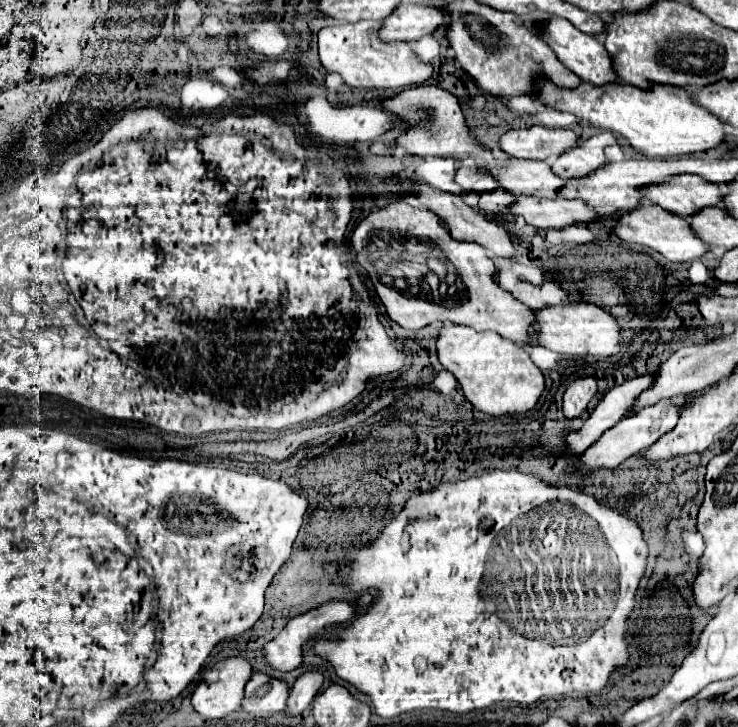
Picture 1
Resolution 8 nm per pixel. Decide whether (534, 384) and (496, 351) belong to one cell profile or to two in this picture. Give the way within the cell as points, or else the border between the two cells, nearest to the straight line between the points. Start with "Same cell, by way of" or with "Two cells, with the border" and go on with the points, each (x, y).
Same cell, by way of (513, 370)

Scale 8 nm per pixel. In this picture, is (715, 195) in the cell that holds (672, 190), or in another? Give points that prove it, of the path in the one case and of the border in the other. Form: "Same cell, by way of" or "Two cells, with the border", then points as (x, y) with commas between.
Same cell, by way of (693, 190)

